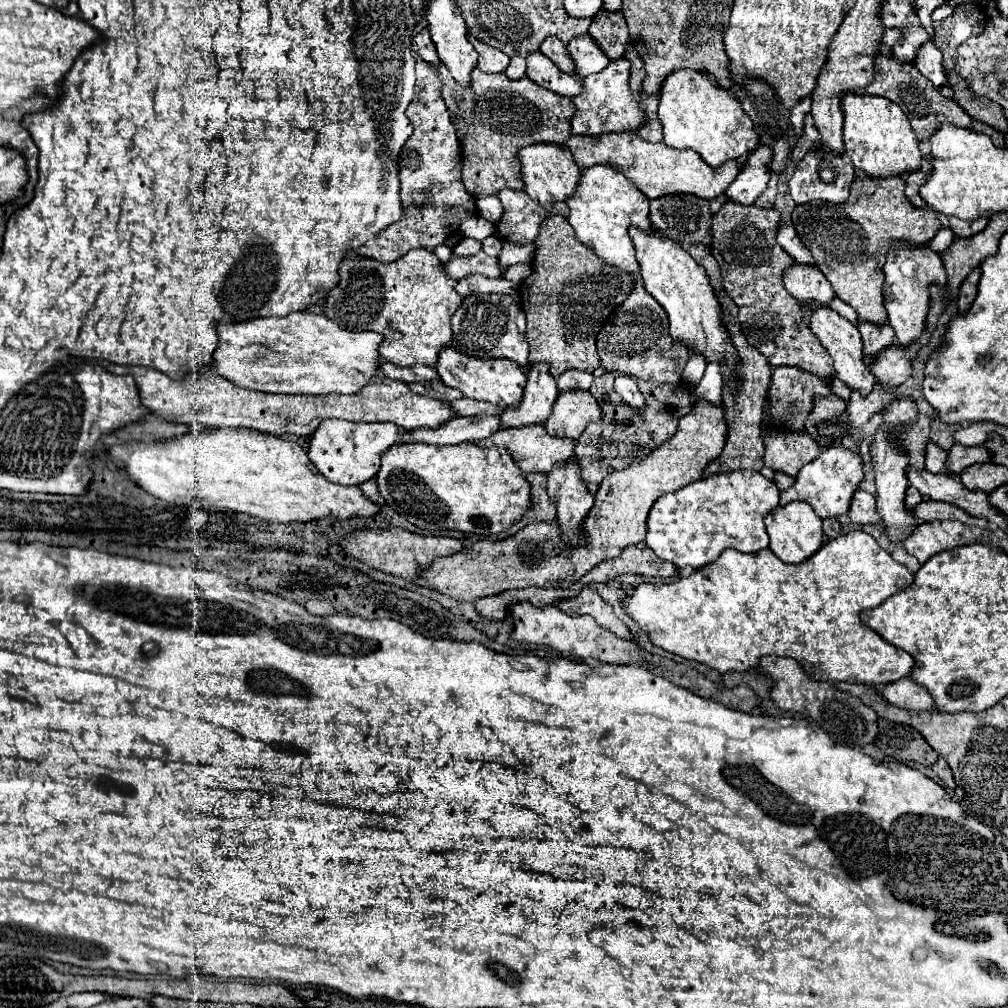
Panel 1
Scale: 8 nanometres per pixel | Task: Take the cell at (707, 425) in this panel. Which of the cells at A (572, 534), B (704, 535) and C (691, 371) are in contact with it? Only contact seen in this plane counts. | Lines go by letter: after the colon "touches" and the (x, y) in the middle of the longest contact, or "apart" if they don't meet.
A: touches (580, 528)
B: touches (659, 497)
C: apart

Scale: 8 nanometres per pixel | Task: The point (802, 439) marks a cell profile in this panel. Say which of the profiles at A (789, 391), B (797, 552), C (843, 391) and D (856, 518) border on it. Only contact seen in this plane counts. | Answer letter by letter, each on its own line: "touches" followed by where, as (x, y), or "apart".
A: touches (783, 429)
B: apart
C: apart
D: apart

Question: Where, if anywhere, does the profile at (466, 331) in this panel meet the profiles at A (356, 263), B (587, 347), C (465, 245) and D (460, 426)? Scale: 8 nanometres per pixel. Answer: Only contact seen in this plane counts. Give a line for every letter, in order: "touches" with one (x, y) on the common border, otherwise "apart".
A: touches (450, 322)
B: touches (525, 328)
C: apart
D: apart

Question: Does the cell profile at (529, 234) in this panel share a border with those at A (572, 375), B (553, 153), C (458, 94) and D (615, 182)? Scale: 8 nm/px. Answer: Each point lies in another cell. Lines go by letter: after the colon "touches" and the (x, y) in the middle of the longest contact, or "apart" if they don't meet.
A: apart
B: touches (539, 203)
C: touches (509, 188)
D: touches (568, 209)

